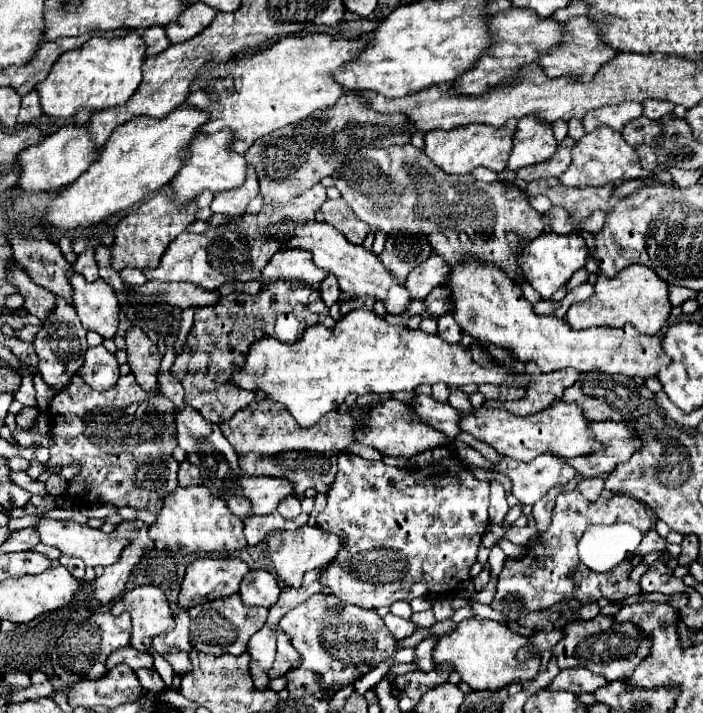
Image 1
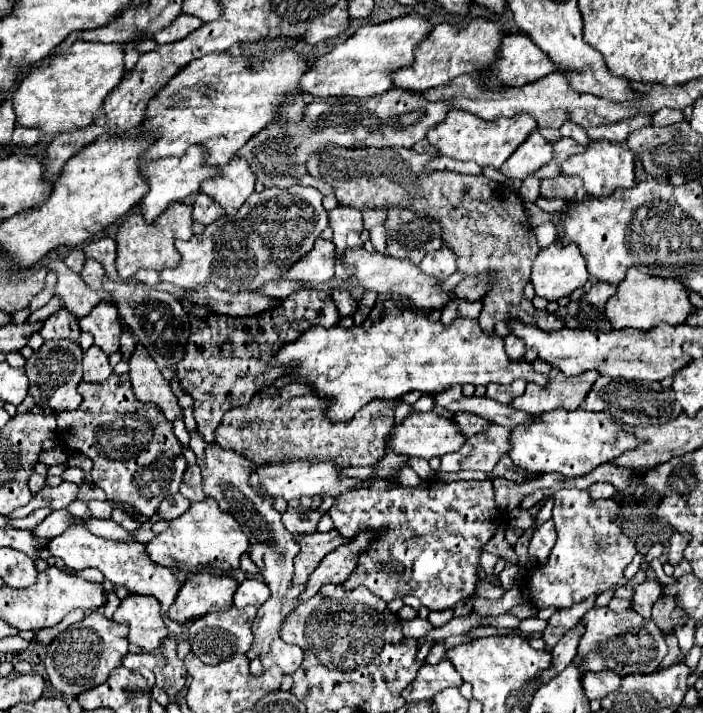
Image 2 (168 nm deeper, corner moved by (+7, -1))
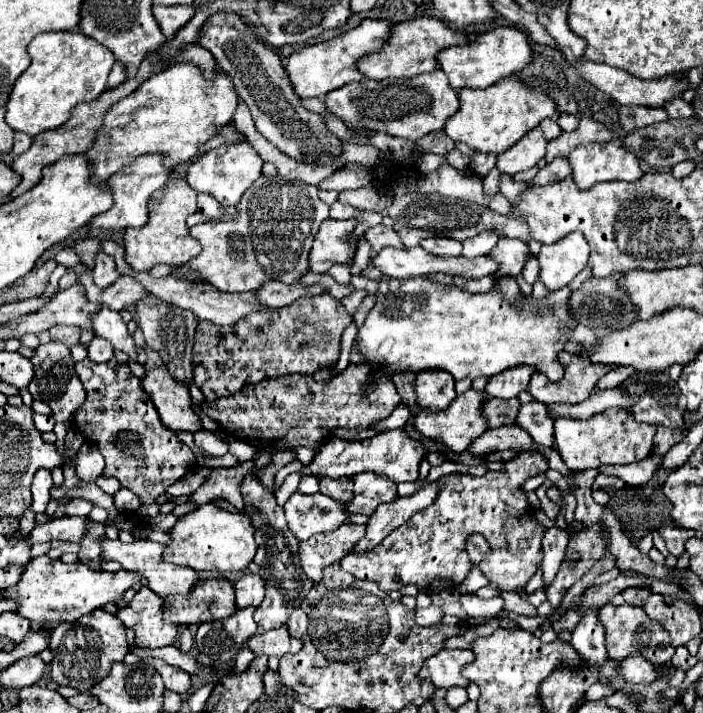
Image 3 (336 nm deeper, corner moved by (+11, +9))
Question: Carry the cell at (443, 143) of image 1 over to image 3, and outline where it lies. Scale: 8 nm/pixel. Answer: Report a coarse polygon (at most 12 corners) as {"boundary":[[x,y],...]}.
{"boundary":[[512,78],[462,88],[444,134],[500,154],[558,110]]}

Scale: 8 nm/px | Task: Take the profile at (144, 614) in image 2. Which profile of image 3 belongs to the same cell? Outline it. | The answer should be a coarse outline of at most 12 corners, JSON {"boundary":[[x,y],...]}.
{"boundary":[[142,586],[116,616],[136,646],[160,648],[178,640],[164,622],[164,600]]}

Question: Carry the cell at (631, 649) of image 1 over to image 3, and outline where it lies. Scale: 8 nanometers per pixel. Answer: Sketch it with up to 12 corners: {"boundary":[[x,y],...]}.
{"boundary":[[630,604],[600,608],[606,650],[670,664],[668,632]]}

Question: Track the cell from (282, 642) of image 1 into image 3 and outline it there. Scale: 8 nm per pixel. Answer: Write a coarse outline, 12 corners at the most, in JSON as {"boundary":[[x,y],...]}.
{"boundary":[[282,628],[254,634],[248,648],[254,654],[296,654],[302,640]]}

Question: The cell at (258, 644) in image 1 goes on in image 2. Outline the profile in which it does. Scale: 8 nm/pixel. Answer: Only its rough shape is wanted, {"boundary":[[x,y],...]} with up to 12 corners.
{"boundary":[[190,432],[202,488],[250,540],[270,588],[252,622],[252,660],[270,650],[304,588],[300,546],[272,498],[248,486],[244,456]]}

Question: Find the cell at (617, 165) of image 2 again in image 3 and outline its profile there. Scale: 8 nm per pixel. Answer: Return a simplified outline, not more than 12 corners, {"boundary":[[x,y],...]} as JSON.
{"boundary":[[620,140],[568,154],[582,190],[604,180],[636,182],[636,154]]}

